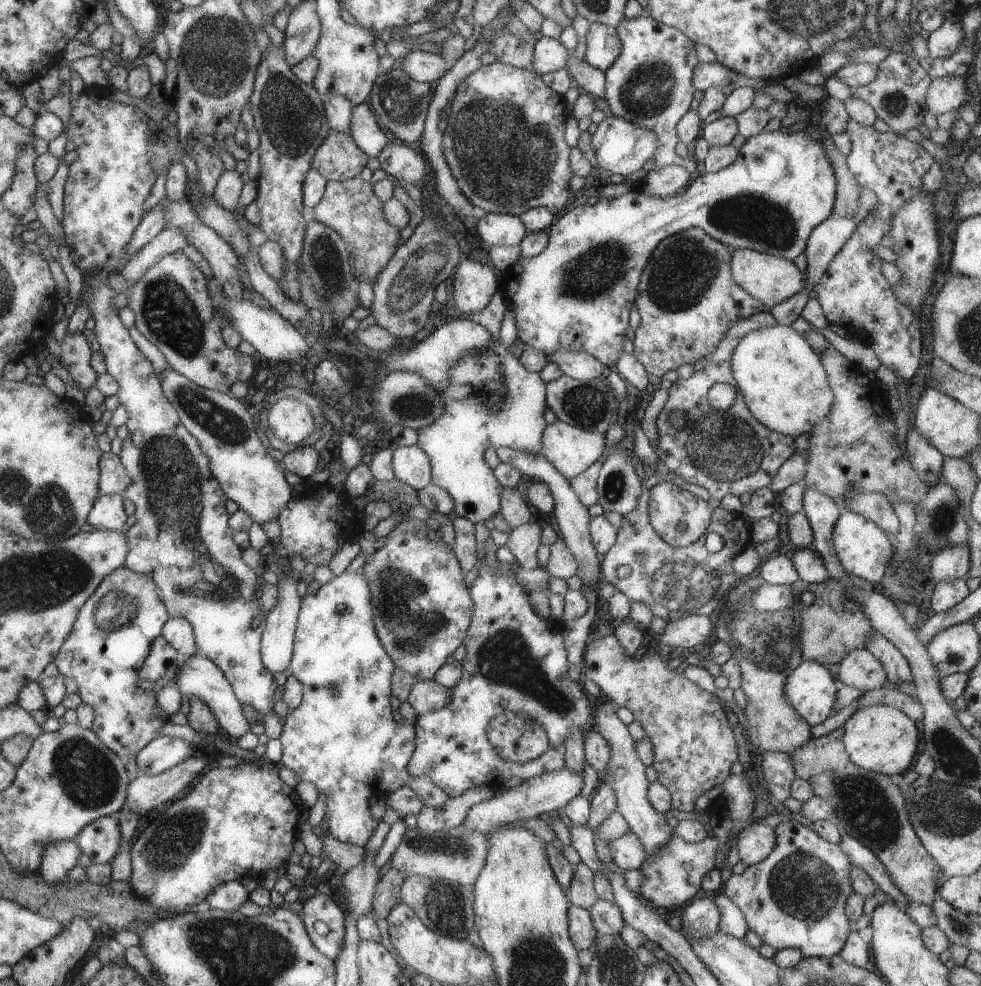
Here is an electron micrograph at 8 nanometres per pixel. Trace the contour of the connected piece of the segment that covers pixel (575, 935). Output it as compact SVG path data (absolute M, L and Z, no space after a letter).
M571 905L567 910L568 938L577 951L587 950L597 942L599 934L591 922L589 912L579 906Z

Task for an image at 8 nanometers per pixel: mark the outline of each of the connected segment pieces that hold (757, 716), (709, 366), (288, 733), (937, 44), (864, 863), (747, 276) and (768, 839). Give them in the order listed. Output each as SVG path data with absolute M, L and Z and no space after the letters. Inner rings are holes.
M800 648L791 650L791 658L787 660L787 666L783 668L783 672L759 670L757 666L747 662L745 654L737 654L733 658L737 658L737 663L741 668L740 688L747 697L747 704L743 708L743 712L747 719L749 744L755 749L754 752L770 751L787 754L791 752L793 754L793 750L799 750L799 746L803 746L803 742L807 742L811 738L810 727L783 698L783 682L785 682L787 674L791 674L802 662Z
M763 310L749 318L736 320L735 324L727 328L727 333L719 340L715 350L704 357L705 363L701 370L695 370L687 380L679 378L669 386L667 401L657 416L655 425L658 440L655 448L658 449L658 460L685 481L705 488L712 510L720 507L723 496L739 497L742 493L751 495L768 487L779 466L795 450L795 437L778 434L757 422L738 391L735 392L735 402L727 410L715 410L707 402L707 391L715 383L728 384L736 389L730 361L741 335L775 324L773 316ZM673 410L681 410L687 418L681 430L675 430L669 424L669 414Z
M359 570L344 571L321 585L315 594L306 593L300 602L288 667L291 675L303 686L303 696L297 708L288 710L281 735L277 738L282 747L280 767L283 771L291 770L299 782L311 783L317 794L325 796L324 817L334 838L364 847L380 822L369 813L369 798L374 789L388 793L407 786L417 794L424 807L431 808L441 806L448 797L431 780L415 780L407 773L407 762L415 750L415 728L414 724L391 714L390 681L395 667L375 634L367 578L363 578Z
M944 20L943 24L929 34L926 40L928 57L931 59L943 59L951 56L957 46L963 42L965 33L960 21L956 23Z
M841 832L841 842L838 846L847 856L848 862L853 866L857 866L857 868L861 868L877 884L878 889L891 897L895 904L904 908L905 904L909 903L905 898L905 894L901 894L899 888L894 886L875 854L865 848L857 838Z
M735 248L730 249L731 261L730 270L732 280L747 292L753 298L757 298L767 308L772 308L775 304L783 302L802 291L805 285L805 274L799 272L799 269L792 261L785 258L767 255L753 250Z
M762 822L745 826L732 842L739 854L739 861L753 865L765 859L765 856L775 848L775 830Z

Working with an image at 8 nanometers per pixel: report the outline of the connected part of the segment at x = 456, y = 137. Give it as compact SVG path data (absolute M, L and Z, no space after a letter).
M501 62L480 65L459 82L451 96L447 128L442 134L441 154L463 197L480 213L509 214L519 217L534 207L547 208L555 215L569 198L570 148L563 138L567 104L543 84L533 71L517 69Z

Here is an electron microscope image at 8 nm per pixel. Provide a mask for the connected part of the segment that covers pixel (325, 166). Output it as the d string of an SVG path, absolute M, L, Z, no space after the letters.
M330 131L315 150L311 168L325 181L345 181L359 175L368 157L355 145L349 134Z

